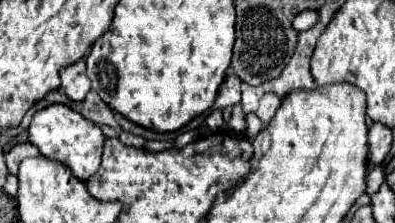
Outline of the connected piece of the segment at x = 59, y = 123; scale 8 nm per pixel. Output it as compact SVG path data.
M47 105L39 109L29 125L29 141L41 151L41 155L65 163L75 177L85 181L91 177L99 165L101 165L101 153L103 153L103 141L105 135L101 133L99 125L91 125L81 113L75 113L75 109L67 105Z

